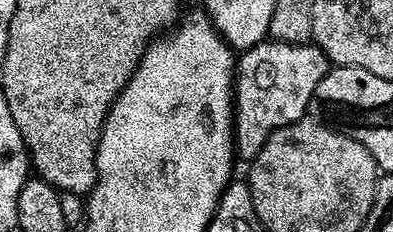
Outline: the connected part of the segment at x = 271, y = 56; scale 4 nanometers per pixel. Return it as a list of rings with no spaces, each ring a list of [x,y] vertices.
[[[271,38],[255,44],[237,59],[234,77],[234,148],[244,162],[262,150],[266,138],[282,126],[305,119],[314,86],[322,82],[330,62],[315,43],[287,44]]]

